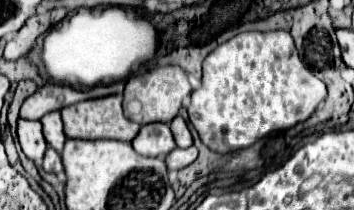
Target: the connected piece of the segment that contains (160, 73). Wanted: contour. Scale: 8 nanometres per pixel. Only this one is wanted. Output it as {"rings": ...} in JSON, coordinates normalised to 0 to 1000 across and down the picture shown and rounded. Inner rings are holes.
{"rings":[[[469,310],[469,319],[435,319],[424,338],[407,338],[407,348],[390,348],[379,367],[367,367],[356,386],[356,424],[350,424],[350,490],[345,490],[345,519],[356,538],[356,557],[379,586],[395,586],[395,595],[412,595],[412,586],[435,586],[435,576],[452,576],[452,586],[480,586],[508,510],[514,510],[514,481],[537,462],[537,395],[531,395],[531,367],[525,367],[525,338],[503,310]]]}

